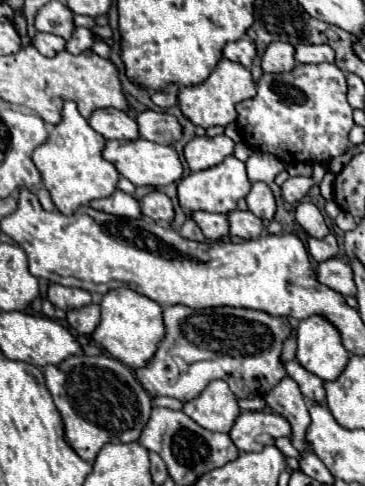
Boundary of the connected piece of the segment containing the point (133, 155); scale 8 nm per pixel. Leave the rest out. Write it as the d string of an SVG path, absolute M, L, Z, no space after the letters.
M139 138L139 140L107 140L103 156L105 156L105 160L113 162L115 168L119 170L119 174L125 176L127 180L131 180L135 186L159 188L159 186L173 184L173 182L181 180L181 176L183 176L183 166L181 166L181 160L179 160L175 148L155 144L155 142L149 142L145 138Z

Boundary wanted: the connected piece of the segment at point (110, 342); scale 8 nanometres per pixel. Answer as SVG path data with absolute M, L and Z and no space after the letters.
M115 288L103 296L101 324L93 332L93 340L99 342L113 358L121 360L129 368L143 368L157 352L159 342L165 338L163 308L131 288Z

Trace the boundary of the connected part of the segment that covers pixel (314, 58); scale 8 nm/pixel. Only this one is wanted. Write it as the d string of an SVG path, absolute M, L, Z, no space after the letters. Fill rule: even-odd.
M299 44L295 48L295 58L301 64L323 64L323 62L333 62L335 60L335 52L331 46L327 44Z

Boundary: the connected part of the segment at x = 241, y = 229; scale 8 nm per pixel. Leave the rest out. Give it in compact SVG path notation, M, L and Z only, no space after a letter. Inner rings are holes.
M233 210L229 214L229 226L231 226L231 236L249 240L249 238L257 238L263 232L263 222L261 218L257 218L251 210Z

